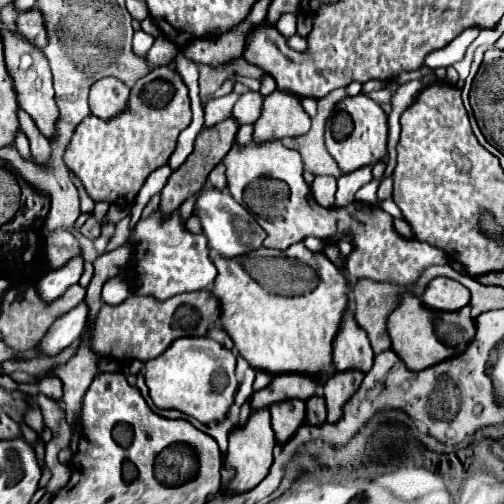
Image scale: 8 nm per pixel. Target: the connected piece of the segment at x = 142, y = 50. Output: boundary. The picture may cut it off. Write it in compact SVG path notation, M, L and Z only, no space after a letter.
M135 36L133 38L133 46L135 46L135 54L147 54L149 48L153 46L155 42L155 36Z

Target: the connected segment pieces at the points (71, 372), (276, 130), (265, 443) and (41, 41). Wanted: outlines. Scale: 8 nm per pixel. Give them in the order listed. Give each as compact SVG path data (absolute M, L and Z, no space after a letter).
M83 344L79 352L71 358L71 362L53 370L53 374L57 374L63 380L65 414L71 426L77 424L81 412L81 398L97 374L97 362L99 358L95 358L95 354Z
M287 90L271 92L263 102L263 112L255 122L253 140L265 142L283 136L301 136L309 130L311 118L303 110L299 96L289 94Z
M259 408L253 410L249 420L245 422L245 426L237 426L229 432L229 452L227 452L227 460L225 466L227 468L235 468L237 476L231 480L229 488L231 492L247 492L251 488L255 488L269 472L269 466L273 462L273 448L275 448L275 432L271 428L271 414L269 408Z
M35 8L25 10L17 16L17 32L23 34L23 38L27 38L29 42L33 42L33 46L39 50L43 50L47 44L47 34L45 34L41 12Z

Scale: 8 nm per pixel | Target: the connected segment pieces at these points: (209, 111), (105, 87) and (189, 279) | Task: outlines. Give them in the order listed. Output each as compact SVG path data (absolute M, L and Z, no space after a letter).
M235 92L209 100L207 108L205 108L205 126L215 126L215 124L223 122L225 118L229 118L237 100L239 100L239 94L235 94Z
M103 78L91 86L89 92L89 106L91 114L99 118L113 118L115 114L125 110L129 98L129 88L119 78Z
M153 212L147 220L141 220L129 236L139 248L133 256L135 264L135 292L145 296L155 296L157 300L167 300L181 292L195 292L207 288L217 270L209 258L207 238L203 234L189 234L183 228L183 220L177 212L165 222L159 220L159 212Z

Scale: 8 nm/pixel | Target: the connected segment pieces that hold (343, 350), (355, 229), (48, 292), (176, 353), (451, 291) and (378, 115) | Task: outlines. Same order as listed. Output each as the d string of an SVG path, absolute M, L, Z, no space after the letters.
M349 304L343 312L343 326L339 328L339 334L335 334L333 364L337 370L357 368L361 372L367 372L373 364L373 350L369 346L367 334L355 322L355 314Z
M233 142L233 148L225 154L223 164L227 168L227 190L239 204L249 208L253 218L267 232L263 242L265 248L285 250L307 236L339 242L353 232L353 250L347 256L347 270L351 272L351 278L369 278L397 286L413 286L425 268L449 262L443 250L399 236L393 226L393 218L381 208L363 202L339 208L321 208L315 198L311 198L311 190L303 180L301 154L293 148L285 148L281 142L265 142L263 146L255 146L255 142L249 142L247 146Z
M83 256L73 258L67 262L67 266L61 266L61 270L49 270L37 284L37 290L45 302L53 302L59 298L71 284L77 284L83 274Z
M185 336L171 342L171 346L159 358L153 358L145 364L145 382L149 388L149 396L157 408L175 408L197 418L203 424L209 424L213 420L223 420L229 406L233 404L233 396L237 392L237 380L233 372L235 372L235 354L229 348L207 336L203 338Z
M435 278L427 284L423 302L435 310L459 310L469 304L469 290L451 278Z
M357 94L357 96L347 96L343 98L341 102L337 102L335 106L337 110L345 110L351 114L353 118L353 132L349 138L341 140L341 142L335 142L329 132L327 132L327 138L325 138L325 146L327 146L327 152L333 156L333 160L339 164L341 172L351 172L351 170L357 170L361 166L369 166L369 164L375 164L377 160L381 160L385 154L387 154L387 114L383 112L383 108L373 102L369 96L365 94Z

